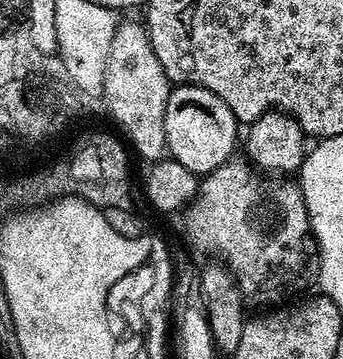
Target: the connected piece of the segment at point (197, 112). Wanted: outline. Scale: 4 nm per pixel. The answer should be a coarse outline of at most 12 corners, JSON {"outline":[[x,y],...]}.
{"outline":[[190,83],[167,97],[167,151],[204,177],[234,158],[239,124]]}

